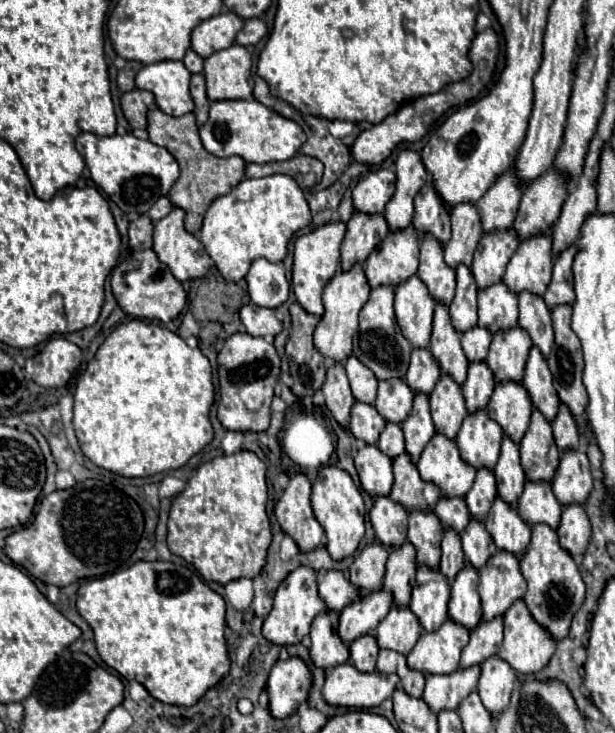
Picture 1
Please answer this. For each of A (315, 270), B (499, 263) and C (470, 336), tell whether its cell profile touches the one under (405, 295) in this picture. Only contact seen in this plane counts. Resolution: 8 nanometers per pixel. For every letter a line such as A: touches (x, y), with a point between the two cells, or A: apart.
A: apart
B: apart
C: apart

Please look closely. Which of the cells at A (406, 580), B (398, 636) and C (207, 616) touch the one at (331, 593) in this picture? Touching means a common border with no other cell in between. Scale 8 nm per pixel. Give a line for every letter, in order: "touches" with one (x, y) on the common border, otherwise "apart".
A: apart
B: apart
C: apart

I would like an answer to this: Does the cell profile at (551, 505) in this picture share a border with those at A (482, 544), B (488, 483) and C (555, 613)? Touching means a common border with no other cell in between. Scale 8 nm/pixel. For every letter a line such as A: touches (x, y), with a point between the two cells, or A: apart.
A: apart
B: apart
C: touches (546, 524)

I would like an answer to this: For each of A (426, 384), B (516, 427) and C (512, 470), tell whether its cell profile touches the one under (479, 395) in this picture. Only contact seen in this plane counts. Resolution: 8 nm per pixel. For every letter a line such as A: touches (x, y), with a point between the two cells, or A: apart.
A: apart
B: touches (490, 395)
C: apart

